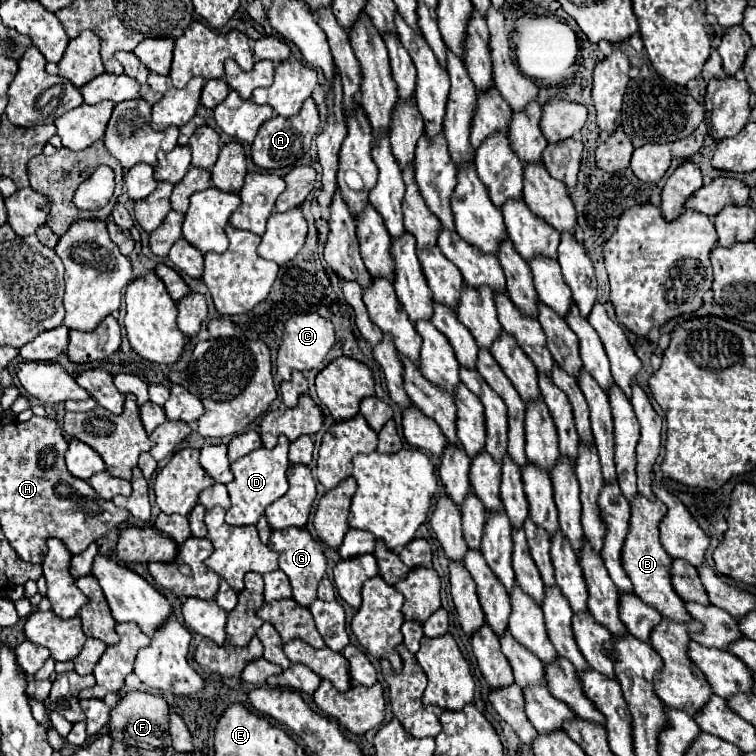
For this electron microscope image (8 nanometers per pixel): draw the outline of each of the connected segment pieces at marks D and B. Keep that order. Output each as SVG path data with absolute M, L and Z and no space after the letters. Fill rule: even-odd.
M282 435L278 437L278 443L274 449L256 449L248 453L246 457L238 459L232 463L232 473L234 481L228 483L228 493L232 499L232 507L226 513L226 523L244 527L244 525L256 525L268 503L274 503L288 491L288 481L286 481L286 469L290 467L288 461L288 445L290 441Z
M636 495L630 501L630 507L632 507L632 511L630 511L632 515L630 515L630 529L628 529L624 547L622 547L622 567L632 581L634 595L638 595L644 603L656 607L662 613L662 617L670 617L678 623L690 621L692 617L684 609L684 601L676 595L676 591L672 589L672 583L670 583L672 557L668 557L668 553L664 551L664 547L658 539L658 523L666 515L666 505L660 499L646 499L646 497Z

